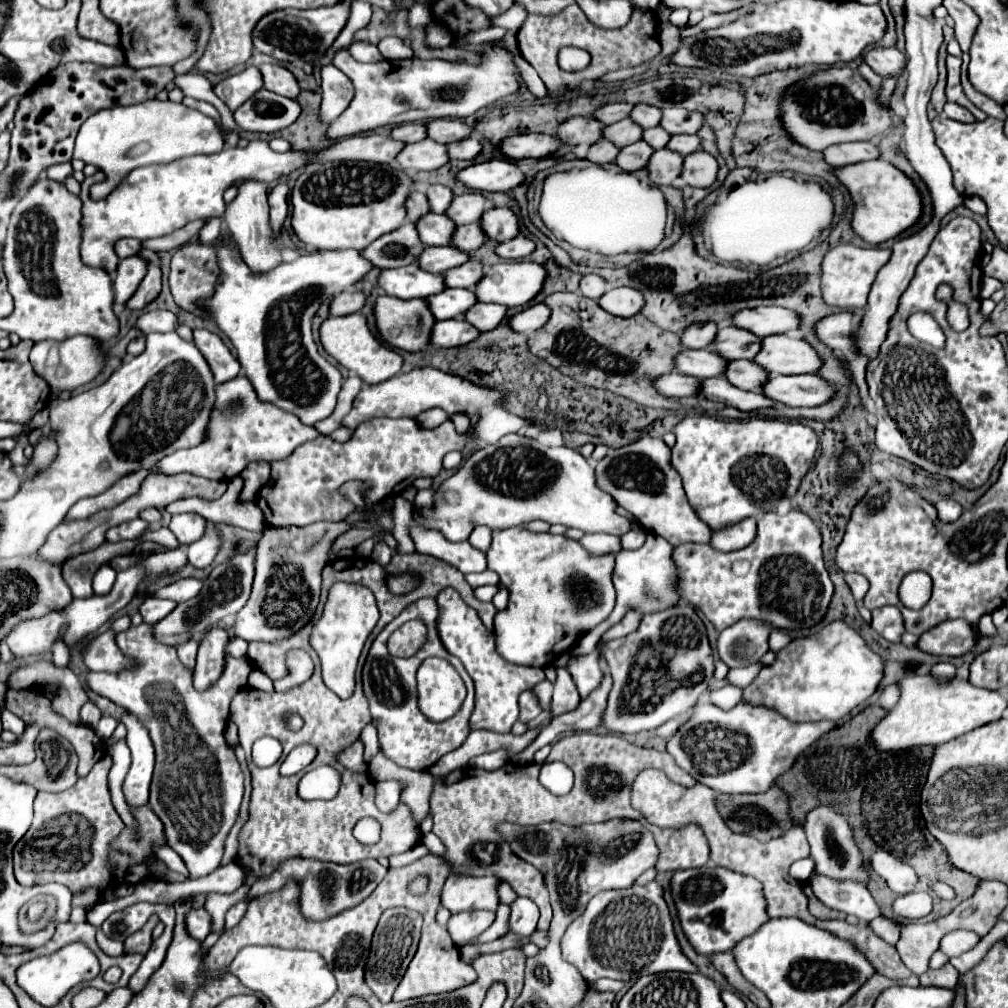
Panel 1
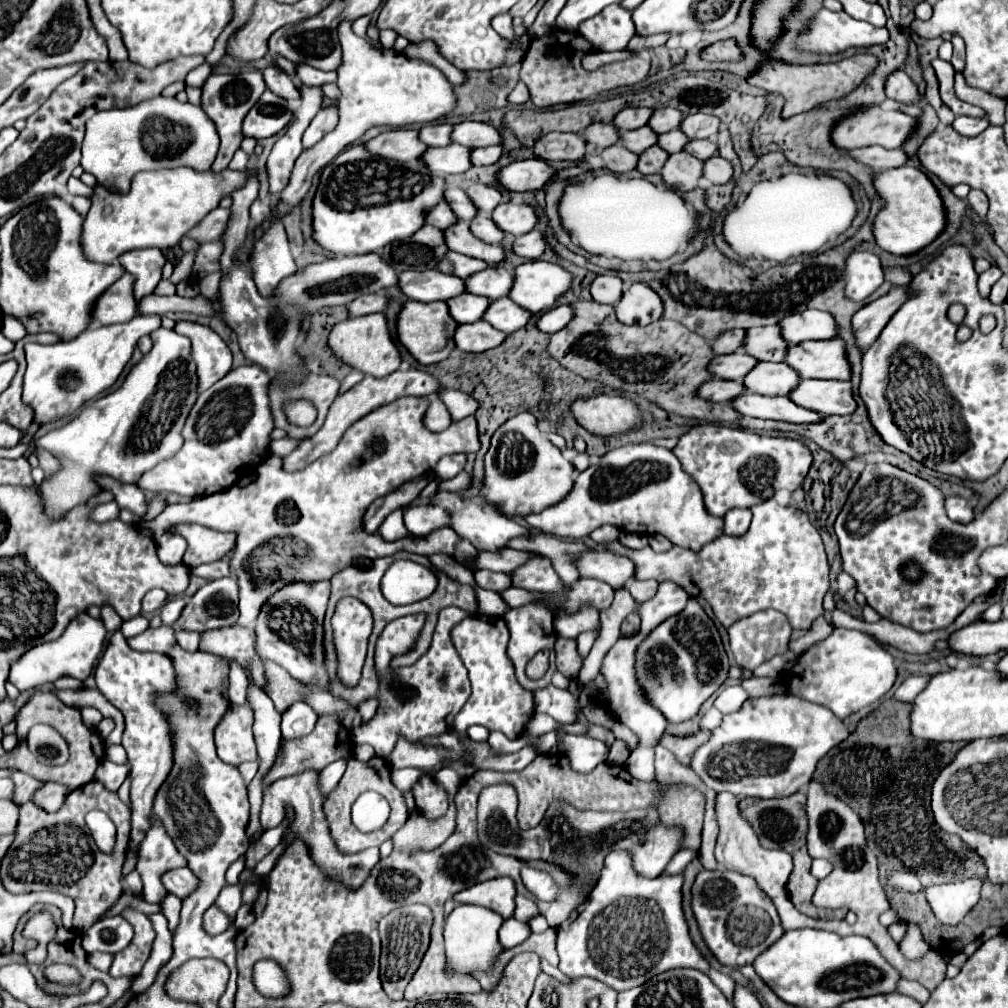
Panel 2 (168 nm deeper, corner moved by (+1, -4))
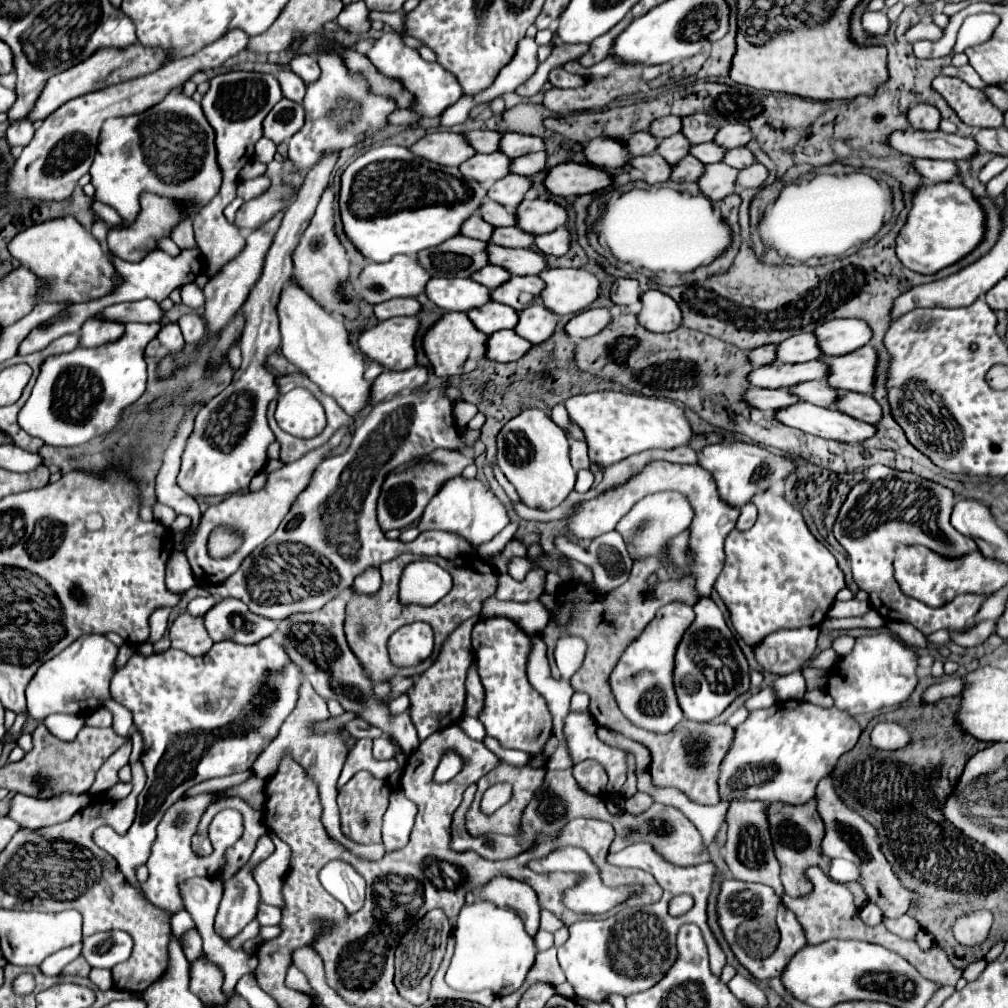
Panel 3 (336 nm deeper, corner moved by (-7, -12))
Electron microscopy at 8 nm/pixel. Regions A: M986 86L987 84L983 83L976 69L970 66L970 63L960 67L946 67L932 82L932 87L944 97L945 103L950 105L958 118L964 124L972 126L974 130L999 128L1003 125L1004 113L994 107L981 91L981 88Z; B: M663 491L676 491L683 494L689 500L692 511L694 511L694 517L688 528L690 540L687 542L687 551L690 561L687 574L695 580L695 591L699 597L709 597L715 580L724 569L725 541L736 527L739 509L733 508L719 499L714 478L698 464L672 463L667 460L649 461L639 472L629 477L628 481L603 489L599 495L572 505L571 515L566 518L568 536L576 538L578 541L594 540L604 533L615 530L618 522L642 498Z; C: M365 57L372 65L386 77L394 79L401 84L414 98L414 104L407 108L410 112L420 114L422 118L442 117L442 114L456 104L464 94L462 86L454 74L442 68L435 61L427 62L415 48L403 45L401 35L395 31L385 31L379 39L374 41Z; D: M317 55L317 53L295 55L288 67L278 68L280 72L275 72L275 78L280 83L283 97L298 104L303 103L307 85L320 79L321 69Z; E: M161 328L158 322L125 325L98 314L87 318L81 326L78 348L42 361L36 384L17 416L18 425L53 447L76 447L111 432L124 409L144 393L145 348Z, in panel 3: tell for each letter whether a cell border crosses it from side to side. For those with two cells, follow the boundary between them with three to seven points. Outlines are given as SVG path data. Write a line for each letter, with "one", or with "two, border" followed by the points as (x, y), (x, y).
A: two, border (941, 72), (945, 75), (958, 77), (971, 87), (980, 89)
B: one
C: one
D: two, border (286, 67), (290, 68), (307, 84)
E: two, border (125, 325), (123, 334), (113, 341), (107, 341), (91, 347), (80, 345)

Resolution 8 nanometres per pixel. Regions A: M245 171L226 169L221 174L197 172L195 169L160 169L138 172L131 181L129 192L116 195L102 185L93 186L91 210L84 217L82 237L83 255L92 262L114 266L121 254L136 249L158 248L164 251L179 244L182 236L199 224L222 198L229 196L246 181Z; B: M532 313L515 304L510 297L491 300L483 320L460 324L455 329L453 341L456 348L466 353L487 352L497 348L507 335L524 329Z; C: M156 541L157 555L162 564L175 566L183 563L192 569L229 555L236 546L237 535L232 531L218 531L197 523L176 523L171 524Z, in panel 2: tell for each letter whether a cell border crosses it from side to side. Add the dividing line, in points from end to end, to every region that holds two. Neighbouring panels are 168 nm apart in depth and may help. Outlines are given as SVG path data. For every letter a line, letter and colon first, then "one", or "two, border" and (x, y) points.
A: one
B: two, border (483, 319), (495, 327), (506, 335)
C: two, border (166, 532), (177, 533), (185, 541), (183, 562)

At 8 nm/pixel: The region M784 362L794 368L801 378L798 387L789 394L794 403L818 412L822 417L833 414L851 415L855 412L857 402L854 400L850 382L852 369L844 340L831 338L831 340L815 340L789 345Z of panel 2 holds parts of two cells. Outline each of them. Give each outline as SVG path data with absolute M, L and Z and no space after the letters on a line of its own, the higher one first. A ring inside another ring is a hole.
M840 338L831 340L815 340L801 342L798 345L789 345L784 362L795 372L798 372L801 379L822 379L850 381L852 369L847 356L847 346Z
M801 379L789 397L794 403L818 412L822 417L851 415L857 407L850 381Z

